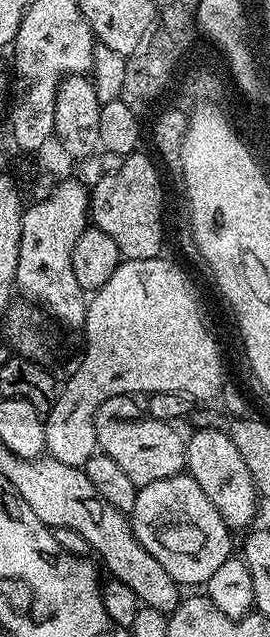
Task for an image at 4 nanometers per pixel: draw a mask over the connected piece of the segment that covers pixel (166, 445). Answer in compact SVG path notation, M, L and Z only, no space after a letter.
M134 396L110 397L97 407L95 412L95 443L96 446L137 487L160 481L162 477L178 477L184 472L186 461L186 444L184 434L175 430L174 424L159 421L151 416L142 404L138 405Z

